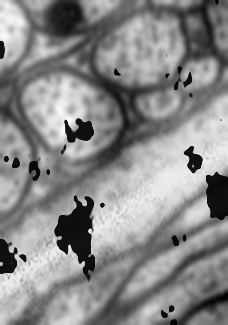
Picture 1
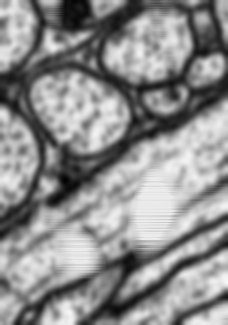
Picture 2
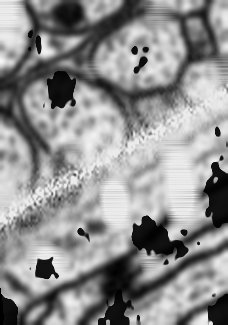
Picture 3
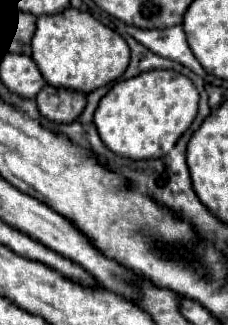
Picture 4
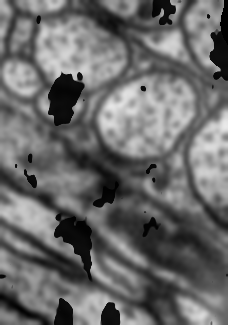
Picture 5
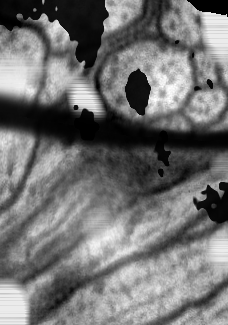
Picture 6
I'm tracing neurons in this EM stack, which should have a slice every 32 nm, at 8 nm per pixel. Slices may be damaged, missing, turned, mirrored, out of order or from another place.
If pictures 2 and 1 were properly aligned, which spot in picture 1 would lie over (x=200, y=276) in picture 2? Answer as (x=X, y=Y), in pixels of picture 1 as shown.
(x=208, y=271)

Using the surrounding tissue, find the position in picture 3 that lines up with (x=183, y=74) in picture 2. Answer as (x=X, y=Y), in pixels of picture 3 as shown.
(x=176, y=79)

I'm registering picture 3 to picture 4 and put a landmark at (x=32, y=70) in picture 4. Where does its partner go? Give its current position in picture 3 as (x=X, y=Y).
(x=188, y=76)

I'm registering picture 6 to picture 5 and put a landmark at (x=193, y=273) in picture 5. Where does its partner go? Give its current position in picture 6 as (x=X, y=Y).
(x=34, y=251)

